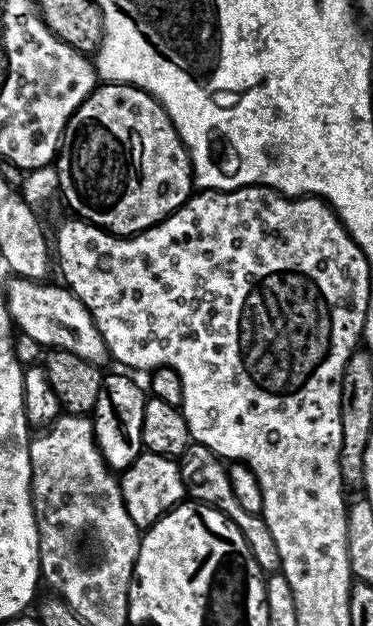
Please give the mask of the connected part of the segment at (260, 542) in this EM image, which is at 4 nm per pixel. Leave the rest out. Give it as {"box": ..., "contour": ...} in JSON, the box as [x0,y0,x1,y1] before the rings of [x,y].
{"box":[180,444,282,571],"contour":[[[191,444],[182,454],[180,465],[187,495],[193,501],[215,506],[217,510],[221,510],[223,514],[230,517],[232,524],[236,524],[236,528],[240,528],[240,532],[256,560],[259,571],[277,571],[281,567],[282,561],[280,560],[280,552],[276,552],[276,540],[272,540],[272,532],[268,532],[268,524],[261,516],[252,512],[244,512],[244,508],[240,508],[240,504],[234,499],[227,463],[206,446]]]}

